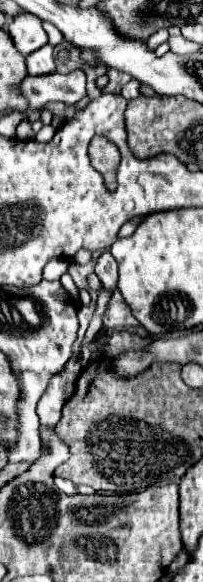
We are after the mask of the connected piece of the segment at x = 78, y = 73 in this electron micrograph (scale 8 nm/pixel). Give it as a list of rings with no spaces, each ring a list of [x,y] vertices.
[[[74,70],[70,72],[68,76],[64,74],[44,74],[44,76],[26,76],[20,84],[18,84],[18,90],[20,94],[30,102],[30,110],[32,110],[32,104],[46,104],[46,102],[52,102],[52,100],[60,100],[64,104],[74,104],[78,102],[82,96],[86,96],[86,74],[84,70]]]

